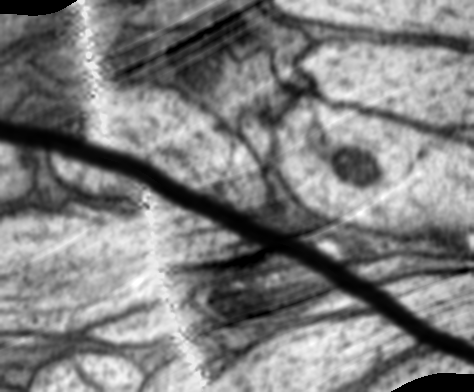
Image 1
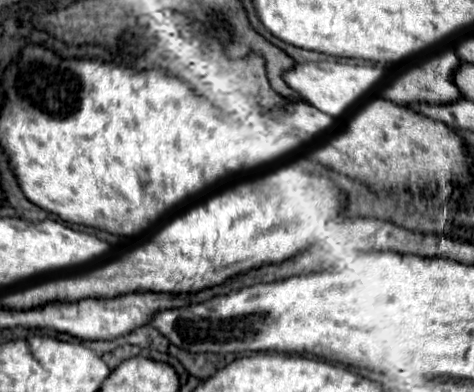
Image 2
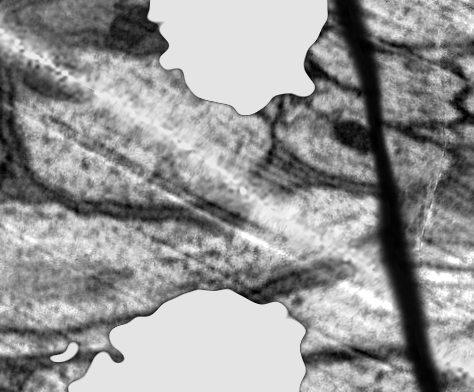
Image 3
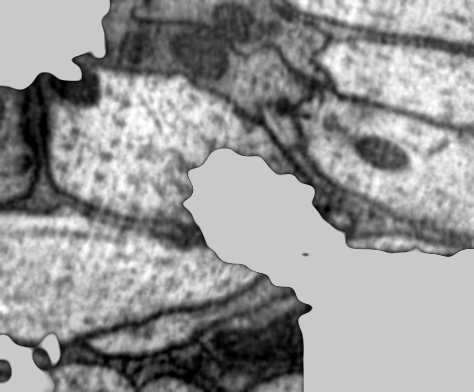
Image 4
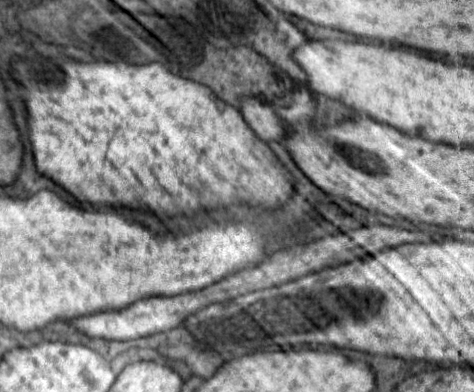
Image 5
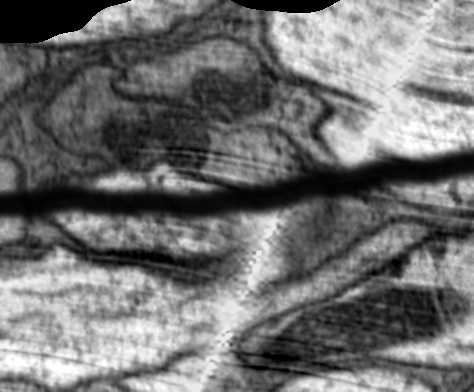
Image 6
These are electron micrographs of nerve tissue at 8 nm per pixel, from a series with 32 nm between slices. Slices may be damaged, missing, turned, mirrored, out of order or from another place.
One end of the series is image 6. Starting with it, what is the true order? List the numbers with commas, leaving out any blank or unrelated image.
6, 5, 4, 1, 2, 3

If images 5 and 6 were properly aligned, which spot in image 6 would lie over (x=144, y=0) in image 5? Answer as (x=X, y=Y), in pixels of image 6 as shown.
(x=138, y=81)

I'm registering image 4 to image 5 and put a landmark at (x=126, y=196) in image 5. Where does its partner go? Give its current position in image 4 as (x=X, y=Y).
(x=154, y=217)

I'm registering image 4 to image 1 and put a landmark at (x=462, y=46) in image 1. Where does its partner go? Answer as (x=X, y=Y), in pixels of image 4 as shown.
(x=457, y=47)

